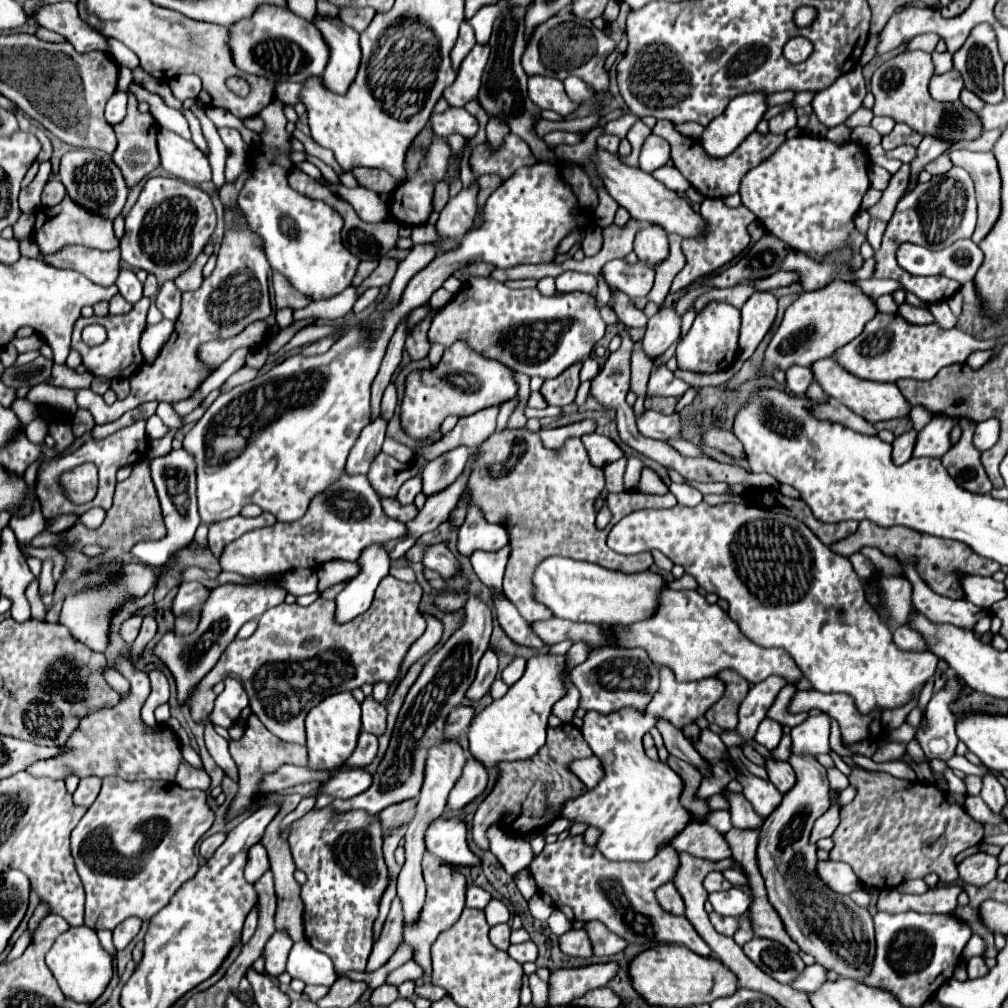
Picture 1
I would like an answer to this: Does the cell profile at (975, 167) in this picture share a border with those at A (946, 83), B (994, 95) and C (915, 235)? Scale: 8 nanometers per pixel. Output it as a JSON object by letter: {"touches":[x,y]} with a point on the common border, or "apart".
{"A":"apart","B":"apart","C":{"touches":[974,194]}}

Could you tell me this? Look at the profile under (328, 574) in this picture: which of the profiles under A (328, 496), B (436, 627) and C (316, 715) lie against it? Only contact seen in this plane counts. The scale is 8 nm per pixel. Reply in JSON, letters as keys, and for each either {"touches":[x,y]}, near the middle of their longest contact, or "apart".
{"A":{"touches":[336,559]},"B":"apart","C":"apart"}

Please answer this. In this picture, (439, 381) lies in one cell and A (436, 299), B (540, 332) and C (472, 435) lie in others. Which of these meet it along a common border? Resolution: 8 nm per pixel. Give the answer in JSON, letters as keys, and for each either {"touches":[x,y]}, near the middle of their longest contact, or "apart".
{"A":"apart","B":{"touches":[479,353]},"C":{"touches":[479,410]}}

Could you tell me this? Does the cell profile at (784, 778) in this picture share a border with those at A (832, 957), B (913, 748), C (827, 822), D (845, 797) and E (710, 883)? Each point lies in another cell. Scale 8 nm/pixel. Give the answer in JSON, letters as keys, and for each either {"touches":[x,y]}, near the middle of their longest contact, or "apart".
{"A":{"touches":[795,777]},"B":"apart","C":"apart","D":"apart","E":"apart"}

